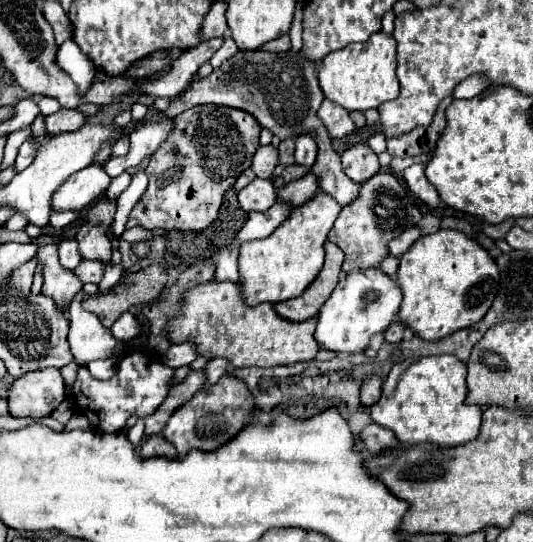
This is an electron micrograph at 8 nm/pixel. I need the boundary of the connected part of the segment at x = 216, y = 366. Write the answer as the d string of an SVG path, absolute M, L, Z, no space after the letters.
M213 358L205 364L203 372L205 372L205 378L207 378L207 384L215 384L225 372L227 372L227 360L225 358Z

